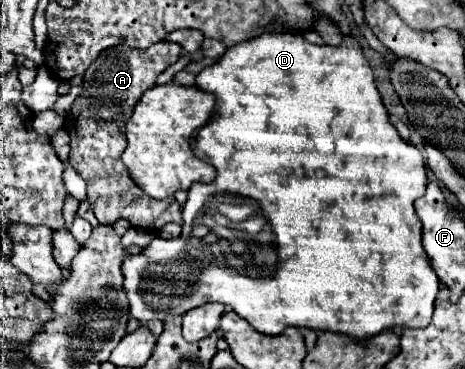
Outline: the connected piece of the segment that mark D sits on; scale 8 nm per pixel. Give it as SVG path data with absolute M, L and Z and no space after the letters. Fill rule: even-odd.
M262 34L262 36L258 36L258 38L252 38L252 40L248 40L248 42L240 42L240 44L236 44L236 46L232 46L232 48L228 48L228 50L226 50L226 54L224 54L224 56L222 56L222 58L220 58L220 60L218 60L218 62L216 62L216 64L212 64L212 66L208 66L208 68L204 68L204 70L202 70L202 72L200 72L200 74L198 74L198 78L196 78L196 86L198 86L198 88L202 88L202 90L206 90L206 92L212 92L212 94L214 94L214 96L216 96L216 106L218 106L218 114L216 114L216 116L214 116L214 120L210 120L210 122L208 122L208 124L206 124L206 126L204 126L204 128L200 128L200 130L198 130L198 132L196 132L196 136L192 136L192 140L190 140L190 146L192 146L192 152L194 152L194 156L196 156L196 158L200 158L200 160L204 160L204 162L208 162L208 164L212 164L212 166L214 166L214 168L216 168L216 178L214 178L214 180L212 180L212 182L208 182L208 184L192 184L192 188L190 188L190 192L188 192L188 194L190 194L190 196L188 196L188 200L186 200L186 204L184 204L184 210L182 210L182 218L184 218L184 224L182 224L182 236L180 236L180 238L174 238L174 240L164 240L164 238L160 238L160 236L156 236L156 238L154 238L154 240L152 240L152 242L150 242L150 246L148 246L148 248L144 248L144 250L142 250L142 252L140 252L140 254L138 254L138 256L128 256L128 258L126 258L126 260L124 260L124 292L126 292L126 296L128 296L128 300L130 300L130 312L132 312L132 316L134 316L134 318L136 318L136 320L140 320L140 322L142 322L142 324L146 324L146 322L148 322L148 320L152 320L152 318L162 318L162 320L164 320L164 318L166 318L166 316L174 316L174 314L186 314L186 312L188 312L188 310L192 310L192 308L198 308L198 306L202 306L202 304L206 304L206 302L220 302L220 304L226 304L226 306L230 306L230 308L232 308L232 310L234 310L234 312L236 312L236 314L238 314L238 316L240 316L240 318L244 318L244 320L246 320L246 322L248 322L248 324L250 324L250 326L252 326L252 328L254 328L254 330L256 330L256 332L260 332L260 334L266 334L266 336L278 336L278 334L280 334L280 332L284 332L284 328L288 328L288 326L296 326L296 328L300 328L300 326L302 326L302 328L310 328L310 330L326 330L326 332L336 332L336 334L344 334L344 336L348 336L348 338L352 338L352 340L368 340L368 338L370 338L370 336L372 336L372 334L374 334L374 336L376 336L376 334L380 334L380 332L384 332L384 330L396 330L396 328L424 328L424 326L428 326L428 324L430 324L430 318L432 318L432 312L434 312L434 300L436 300L436 294L438 294L438 290L440 290L440 280L438 280L438 276L436 276L436 274L434 274L434 272L432 272L432 266L430 266L430 260L428 260L428 256L426 256L426 252L424 252L424 246L422 246L422 240L420 240L420 236L422 236L422 228L420 228L420 220L418 220L418 216L416 216L416 212L414 212L414 200L416 200L416 198L420 198L420 196L424 196L424 192L426 192L426 182L428 182L428 178L426 178L426 168L424 168L424 158L422 158L422 154L420 154L420 150L416 150L416 148L414 148L414 146L412 146L412 144L406 144L406 142L404 142L404 140L402 140L402 138L400 138L400 136L398 136L398 132L396 132L396 128L394 128L394 126L392 126L392 124L390 124L390 120L388 120L388 112L386 112L386 108L384 108L384 104L382 104L382 98L380 98L380 92L378 92L378 88L376 88L376 82L374 82L374 72L372 72L372 68L370 68L370 64L368 64L368 62L366 62L366 58L364 58L364 54L362 54L362 46L360 46L360 42L358 42L358 38L352 38L352 36L344 36L344 44L340 44L340 46L326 46L326 44L324 44L324 46L314 46L314 44L310 44L310 42L306 42L306 40L304 40L304 36L302 36L302 34ZM222 192L226 192L226 194L232 194L232 196L244 196L244 198L252 198L252 200L254 200L254 202L256 202L256 204L258 204L258 206L260 206L260 214L262 214L262 216L264 216L264 218L266 218L266 220L268 220L268 224L270 224L270 238L268 238L268 236L264 236L264 234L260 234L260 240L258 240L258 242L256 242L256 244L260 244L260 246L254 246L254 272L236 272L236 268L224 268L224 266L216 266L216 264L212 264L212 266L208 266L208 268L206 268L206 270L208 270L208 272L202 272L202 270L204 270L204 264L202 264L202 262L198 262L198 264L196 264L196 258L192 258L192 254L190 254L190 248L188 248L188 246L190 246L190 240L192 240L192 228L194 228L194 226L196 226L196 220L198 220L198 218L200 218L200 216L204 216L204 208L206 208L206 202L208 202L208 200L210 200L210 198L212 198L212 196L216 196L216 194L222 194ZM172 260L180 260L180 262L182 262L182 266L184 266L184 264L188 264L188 262L190 262L190 264L196 264L196 272L194 272L194 274L190 274L190 276L188 276L188 272L190 272L190 270L188 270L188 268L186 268L186 270L184 270L184 268L182 268L182 272L186 272L186 274L184 274L184 276L186 276L186 278L184 278L184 280L186 280L186 282L194 282L194 284L190 284L190 288L192 288L192 290L190 290L190 292L186 292L186 294L182 294L182 292L172 292L172 290L168 290L168 288L170 288L170 282L172 282L172 284L180 284L180 274L172 274L172 280L170 280L170 278L166 278L166 274L162 274L162 272L150 272L150 266L152 266L152 264L168 264L168 262L172 262Z

